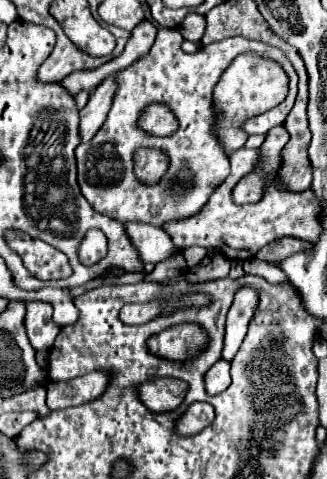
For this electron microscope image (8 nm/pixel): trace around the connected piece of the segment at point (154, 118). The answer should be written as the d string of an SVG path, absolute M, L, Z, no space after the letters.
M152 103L142 111L142 119L138 123L138 127L142 129L176 129L178 121L174 117L174 113L168 109L168 105L164 103Z

